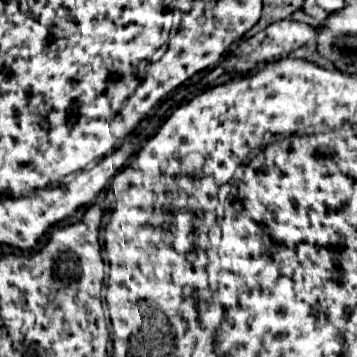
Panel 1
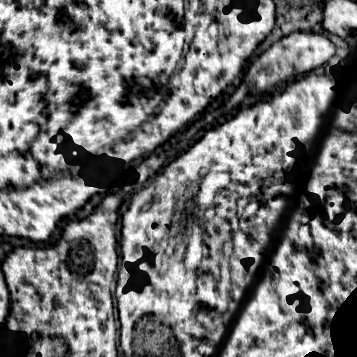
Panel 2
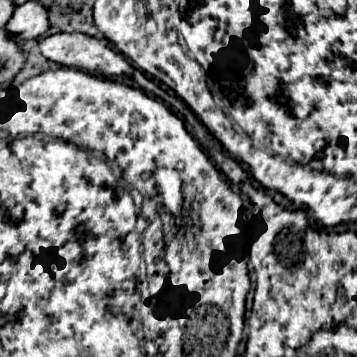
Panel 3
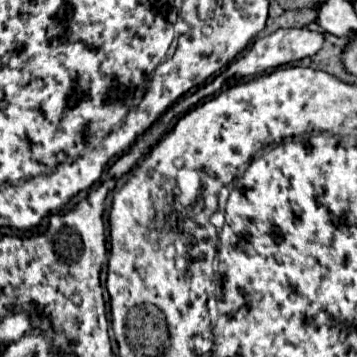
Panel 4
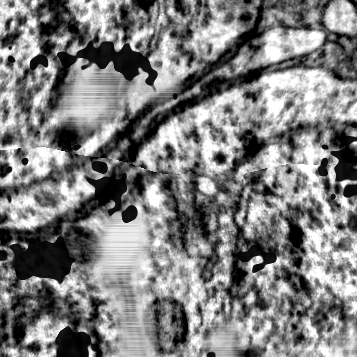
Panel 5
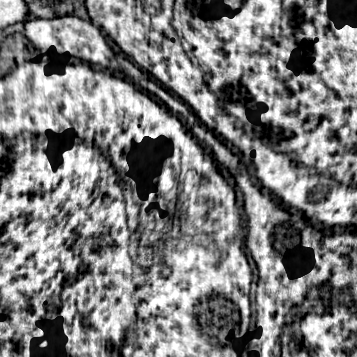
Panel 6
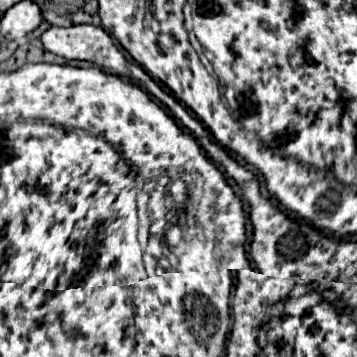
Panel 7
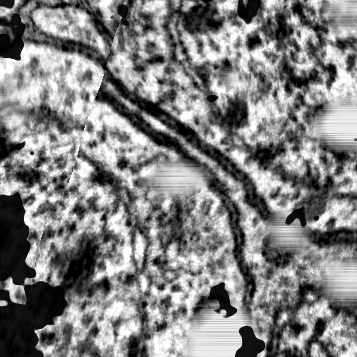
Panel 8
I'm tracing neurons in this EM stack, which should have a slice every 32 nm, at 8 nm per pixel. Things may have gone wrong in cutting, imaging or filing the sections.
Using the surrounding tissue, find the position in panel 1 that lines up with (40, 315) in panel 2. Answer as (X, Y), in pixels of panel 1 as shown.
(24, 319)

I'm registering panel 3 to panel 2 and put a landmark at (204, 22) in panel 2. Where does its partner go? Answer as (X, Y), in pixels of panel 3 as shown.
(160, 17)

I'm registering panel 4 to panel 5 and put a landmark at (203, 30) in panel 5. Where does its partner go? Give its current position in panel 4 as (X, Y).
(220, 31)

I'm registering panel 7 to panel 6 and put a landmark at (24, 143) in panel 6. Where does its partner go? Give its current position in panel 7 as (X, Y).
(18, 130)

